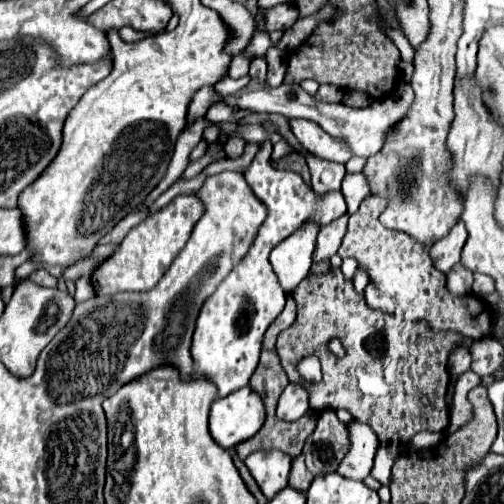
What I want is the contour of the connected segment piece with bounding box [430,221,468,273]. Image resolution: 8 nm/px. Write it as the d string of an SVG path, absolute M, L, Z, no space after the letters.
M460 221L450 229L450 233L446 237L436 241L430 247L430 257L434 259L436 269L448 273L460 261L460 253L462 253L466 239L468 239L468 231L466 231L464 221Z

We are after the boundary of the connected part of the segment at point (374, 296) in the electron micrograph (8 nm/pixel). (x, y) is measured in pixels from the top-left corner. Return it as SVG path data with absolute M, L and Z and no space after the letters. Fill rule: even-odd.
M368 283L366 289L364 289L364 297L368 299L368 305L372 305L374 309L384 309L384 311L390 311L388 309L388 299L386 295L382 295L374 283Z

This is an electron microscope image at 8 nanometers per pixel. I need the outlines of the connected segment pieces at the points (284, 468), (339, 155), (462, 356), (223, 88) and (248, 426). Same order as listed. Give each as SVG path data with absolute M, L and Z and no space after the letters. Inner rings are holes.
M278 449L256 451L250 457L246 457L244 463L268 499L272 499L278 491L282 491L288 485L292 457L288 457L282 451Z
M290 119L290 129L296 135L296 139L300 141L300 145L304 149L308 149L310 153L314 153L316 157L320 157L320 159L346 163L352 157L350 147L348 147L346 141L328 135L318 125L314 125L312 121Z
M458 347L458 349L454 349L448 365L450 365L450 371L458 377L458 375L462 375L462 373L466 373L470 369L470 363L472 363L472 359L470 359L468 349L466 347Z
M248 75L242 77L242 79L224 77L222 81L218 81L218 83L214 85L214 91L216 91L220 97L228 97L228 95L234 95L236 91L240 91L244 85L248 85Z
M242 387L212 403L210 433L220 447L232 449L254 437L264 425L264 419L266 409L262 397L250 387Z

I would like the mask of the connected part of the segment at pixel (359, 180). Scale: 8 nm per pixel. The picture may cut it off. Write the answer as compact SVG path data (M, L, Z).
M348 173L344 177L344 181L342 181L342 195L344 195L346 203L348 203L348 213L350 215L360 207L362 199L368 193L370 193L370 187L368 187L368 181L364 179L362 173Z

